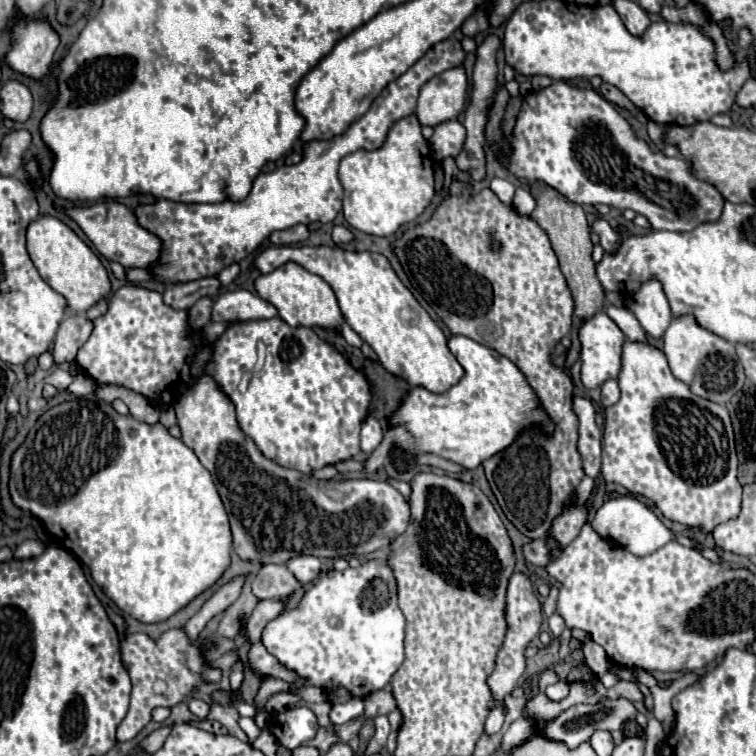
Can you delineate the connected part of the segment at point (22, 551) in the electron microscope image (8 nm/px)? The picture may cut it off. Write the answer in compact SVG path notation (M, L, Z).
M24 540L14 550L14 558L34 558L34 556L40 556L44 550L46 546L40 540Z

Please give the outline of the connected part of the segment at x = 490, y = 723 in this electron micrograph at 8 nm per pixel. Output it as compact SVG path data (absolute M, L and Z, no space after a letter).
M494 708L494 710L490 712L488 720L486 720L486 734L498 732L500 726L502 726L502 722L504 722L504 712L502 712L502 708Z

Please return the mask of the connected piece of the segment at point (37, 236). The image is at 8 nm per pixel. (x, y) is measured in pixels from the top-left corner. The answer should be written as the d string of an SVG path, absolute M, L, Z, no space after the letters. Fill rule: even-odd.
M40 214L34 222L30 222L26 228L26 250L42 280L66 296L68 308L72 312L86 312L110 292L110 280L98 256L62 220Z

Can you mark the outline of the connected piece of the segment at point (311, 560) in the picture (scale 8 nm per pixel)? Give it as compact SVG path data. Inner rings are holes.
M298 556L298 558L290 560L286 566L300 584L310 584L318 578L322 562L316 556Z

